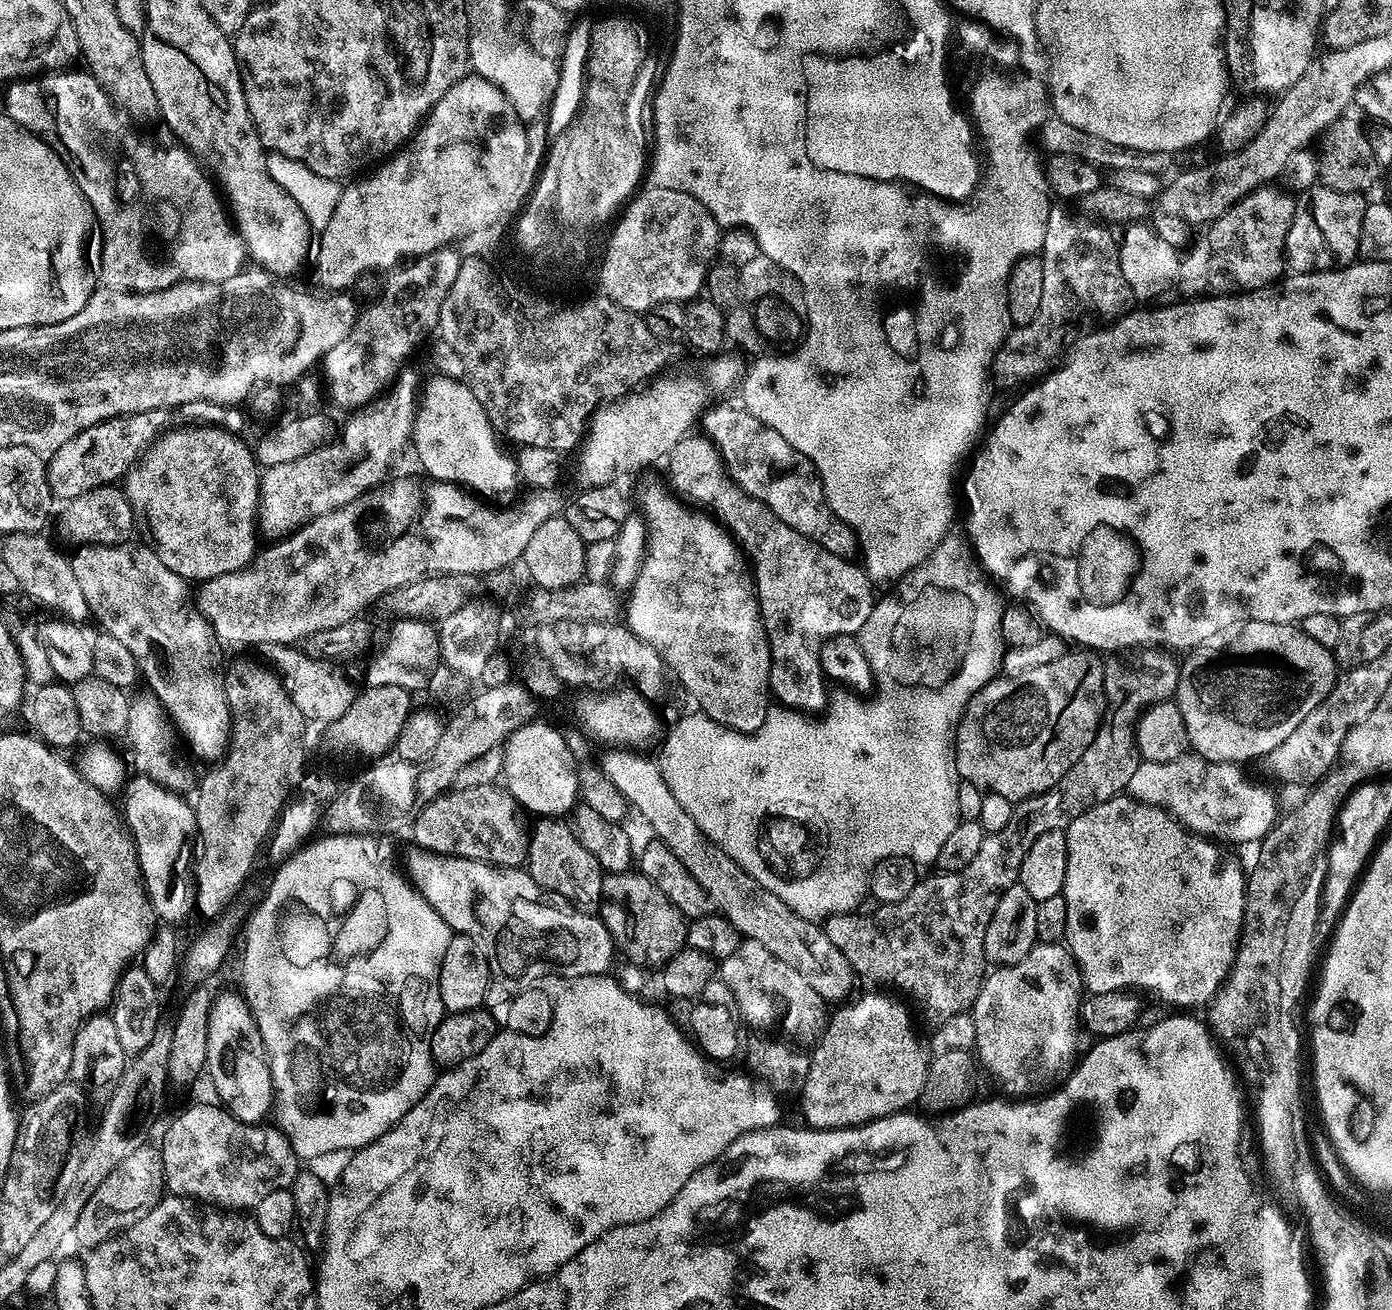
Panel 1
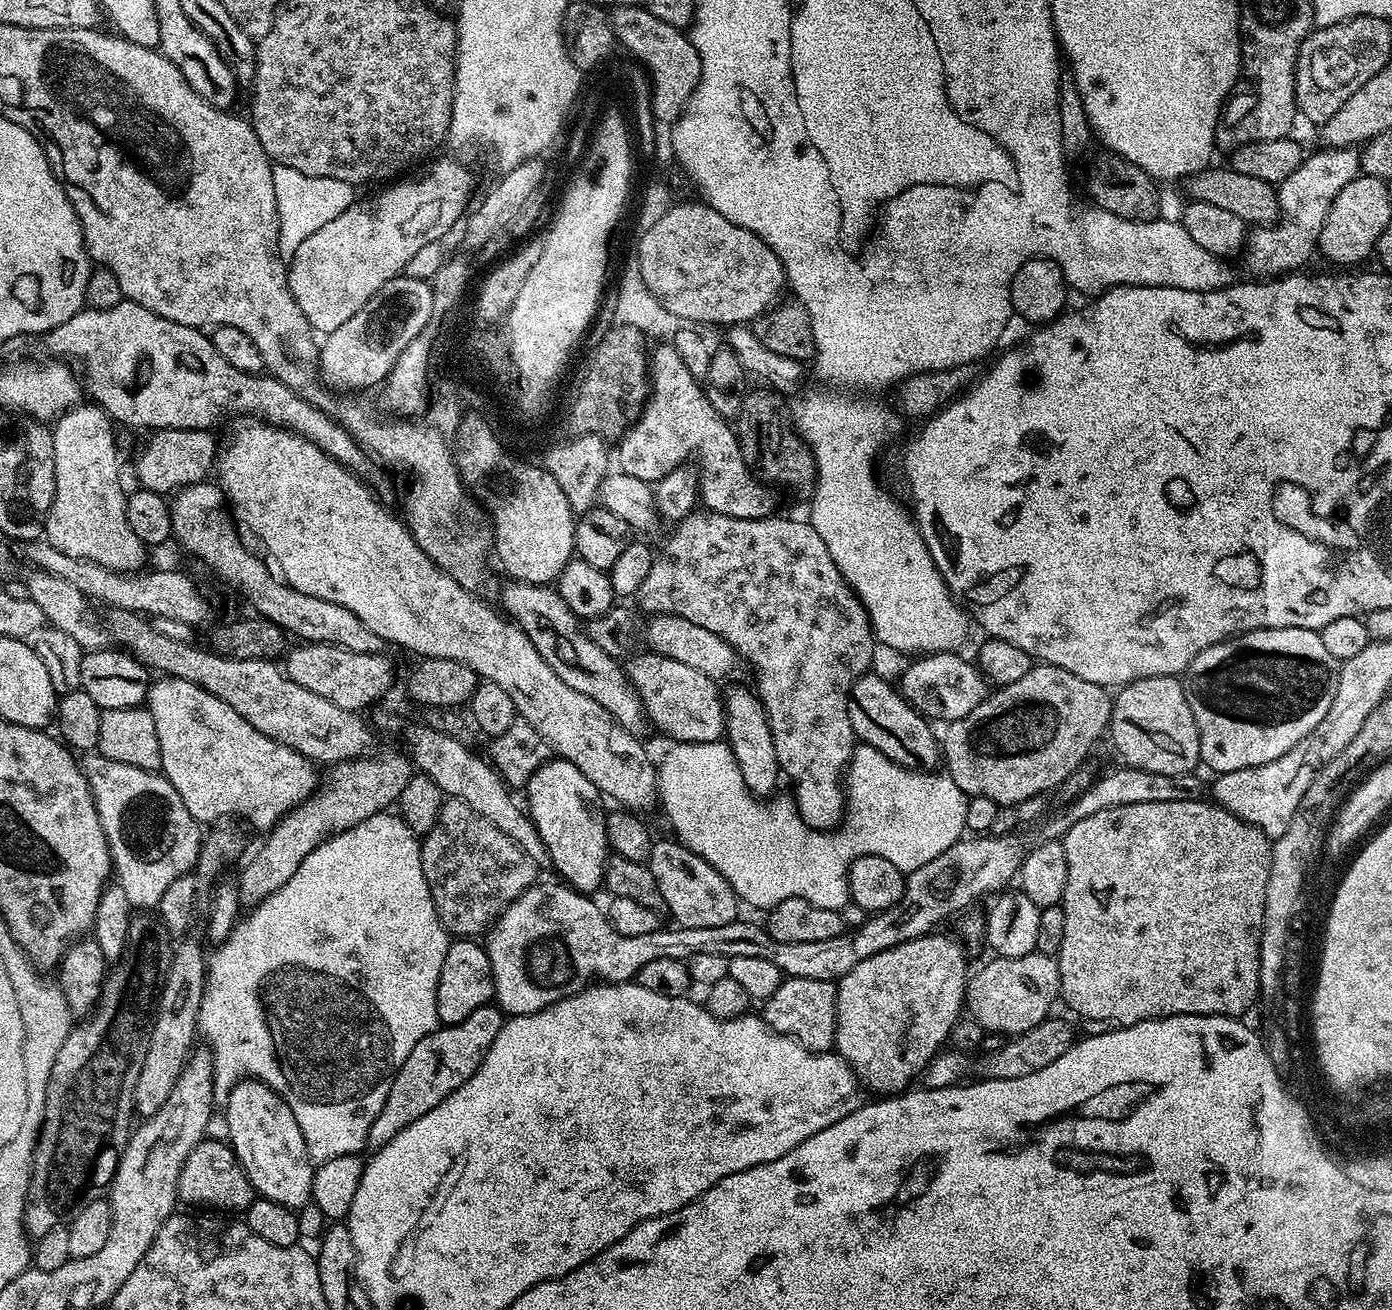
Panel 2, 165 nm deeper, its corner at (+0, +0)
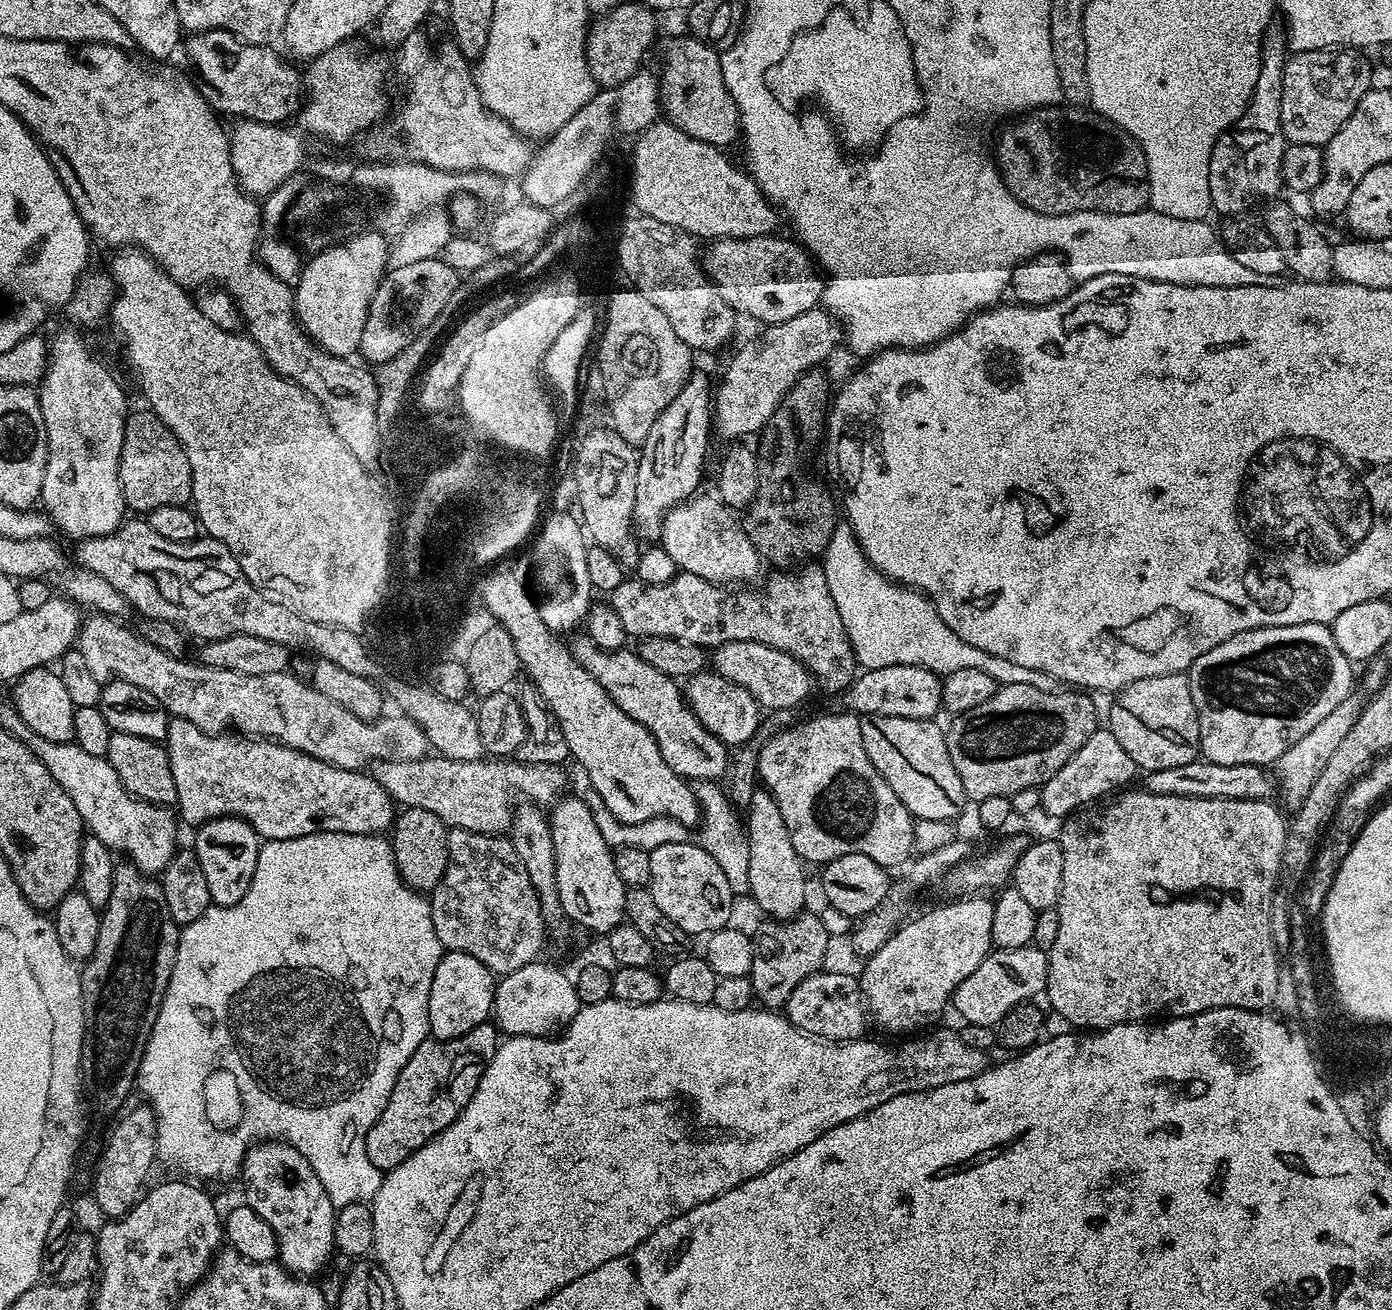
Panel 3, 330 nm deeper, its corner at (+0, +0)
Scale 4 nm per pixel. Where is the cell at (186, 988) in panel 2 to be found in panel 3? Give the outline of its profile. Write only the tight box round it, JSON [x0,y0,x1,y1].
[92,1106,157,1218]

